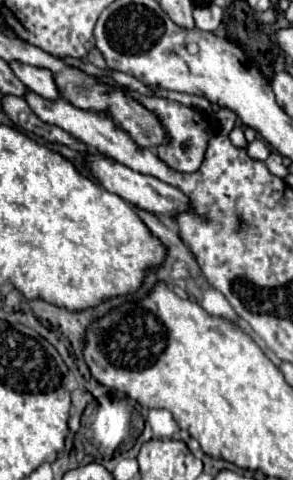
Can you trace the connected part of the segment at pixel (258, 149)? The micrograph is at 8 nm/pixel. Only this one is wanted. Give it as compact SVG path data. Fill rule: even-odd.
M255 139L253 143L247 145L247 153L251 159L259 159L259 161L265 161L269 155L271 155L271 147L263 141L263 139Z

